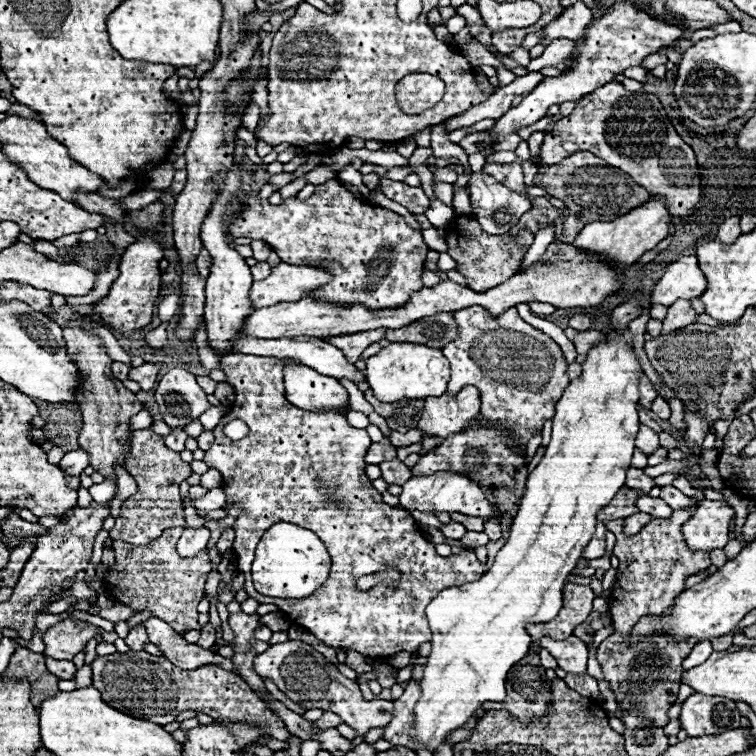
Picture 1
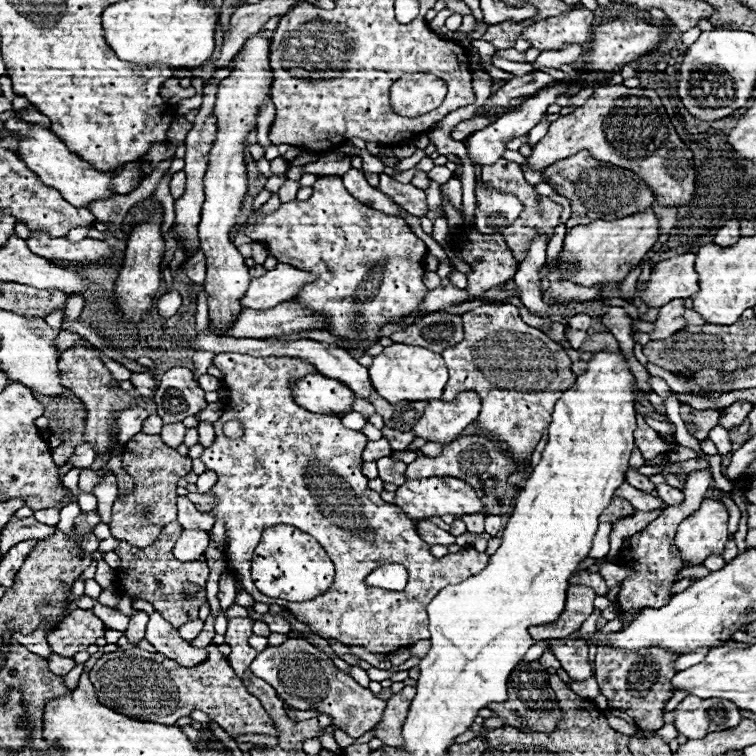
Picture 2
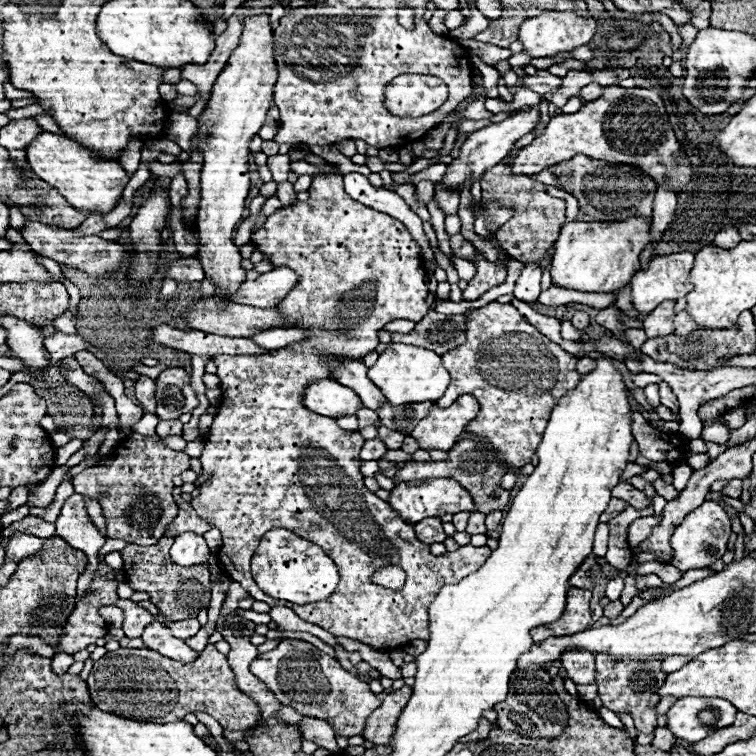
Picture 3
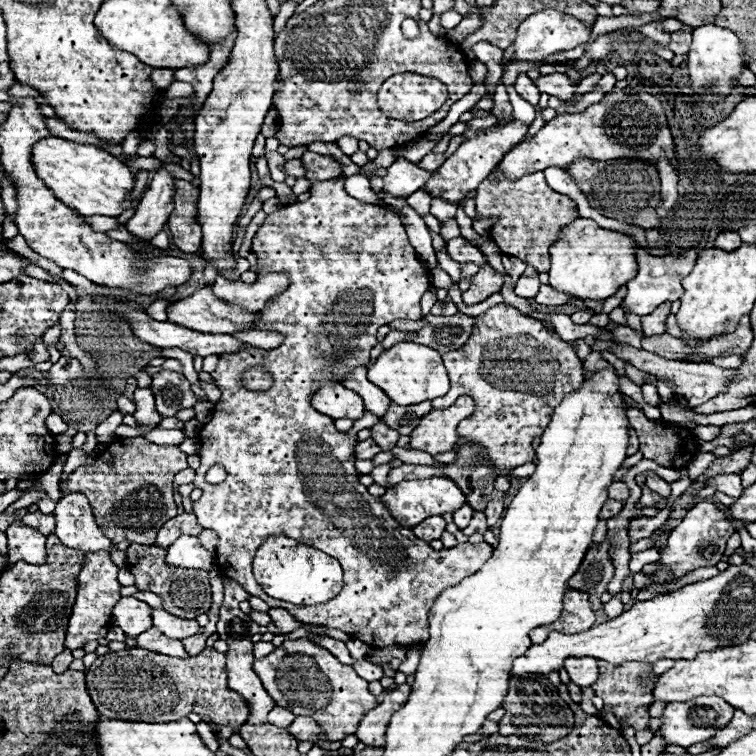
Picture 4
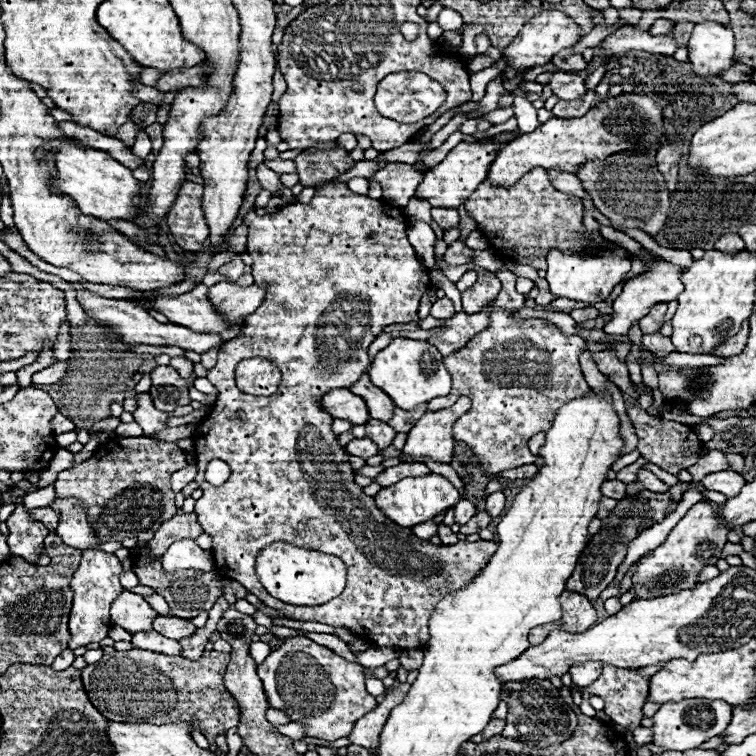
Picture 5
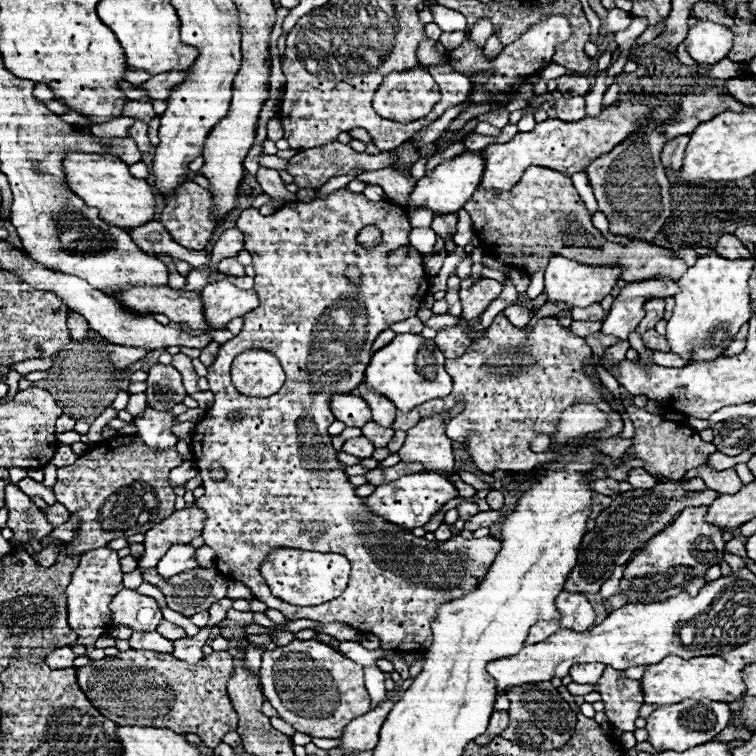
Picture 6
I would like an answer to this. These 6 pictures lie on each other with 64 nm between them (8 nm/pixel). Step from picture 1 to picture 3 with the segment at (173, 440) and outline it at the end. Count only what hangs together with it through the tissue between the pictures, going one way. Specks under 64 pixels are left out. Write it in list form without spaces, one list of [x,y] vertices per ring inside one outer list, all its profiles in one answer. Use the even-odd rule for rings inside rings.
[[[160,420],[156,426],[158,436],[168,436],[168,434],[182,434],[182,422],[180,420]]]

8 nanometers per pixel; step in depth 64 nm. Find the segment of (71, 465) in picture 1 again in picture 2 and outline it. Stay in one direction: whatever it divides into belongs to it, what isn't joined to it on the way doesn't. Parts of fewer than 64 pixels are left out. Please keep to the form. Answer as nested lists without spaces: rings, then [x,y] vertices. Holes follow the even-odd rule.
[[[84,442],[84,444],[80,444],[80,446],[76,446],[76,450],[74,450],[74,454],[70,456],[70,460],[72,460],[72,464],[76,466],[76,468],[88,468],[92,462],[94,462],[94,448],[88,444],[88,442]]]

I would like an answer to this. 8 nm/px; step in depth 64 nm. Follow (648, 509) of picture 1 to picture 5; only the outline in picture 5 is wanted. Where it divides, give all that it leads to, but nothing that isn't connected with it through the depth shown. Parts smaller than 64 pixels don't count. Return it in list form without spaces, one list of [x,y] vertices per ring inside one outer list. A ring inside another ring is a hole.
[[[606,480],[602,484],[602,494],[608,496],[608,498],[614,498],[614,500],[620,500],[626,496],[626,488],[624,488],[624,482],[618,482],[618,480]]]

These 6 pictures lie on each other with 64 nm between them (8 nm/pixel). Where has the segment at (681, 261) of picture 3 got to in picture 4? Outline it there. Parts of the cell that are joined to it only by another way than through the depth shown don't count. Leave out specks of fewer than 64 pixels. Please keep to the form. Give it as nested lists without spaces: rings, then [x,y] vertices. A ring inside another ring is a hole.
[[[636,246],[634,250],[636,250],[636,260],[638,260],[638,274],[636,274],[636,278],[632,278],[626,284],[626,296],[622,300],[622,308],[630,310],[636,316],[646,316],[656,306],[660,306],[664,302],[680,300],[680,296],[684,294],[682,278],[692,270],[692,266],[694,266],[694,262],[698,258],[698,250],[686,250],[686,252],[682,252],[682,258],[650,256],[640,246]]]

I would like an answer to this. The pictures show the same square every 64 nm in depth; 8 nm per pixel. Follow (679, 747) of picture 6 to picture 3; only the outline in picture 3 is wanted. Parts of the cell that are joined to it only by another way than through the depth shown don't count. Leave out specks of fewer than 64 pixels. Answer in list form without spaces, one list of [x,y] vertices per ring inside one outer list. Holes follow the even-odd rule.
[[[680,698],[668,710],[666,728],[674,734],[676,740],[694,744],[704,740],[714,730],[726,728],[734,722],[736,708],[728,700],[696,700]]]

